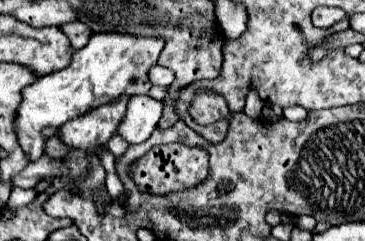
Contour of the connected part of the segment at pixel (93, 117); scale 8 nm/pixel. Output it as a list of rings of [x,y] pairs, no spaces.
[[[124,96],[124,100],[116,100],[116,104],[104,104],[76,120],[70,120],[68,124],[62,124],[62,128],[58,128],[58,138],[68,148],[84,152],[88,152],[88,148],[104,146],[114,136],[128,100],[130,96]]]

